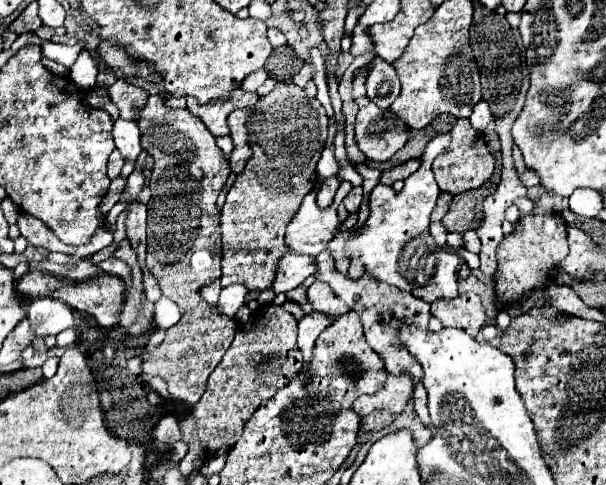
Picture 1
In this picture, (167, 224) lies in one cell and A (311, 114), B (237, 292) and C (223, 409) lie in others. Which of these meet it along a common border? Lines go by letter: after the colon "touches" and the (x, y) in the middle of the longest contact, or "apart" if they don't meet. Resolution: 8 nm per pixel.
A: touches (221, 244)
B: touches (223, 314)
C: touches (216, 366)

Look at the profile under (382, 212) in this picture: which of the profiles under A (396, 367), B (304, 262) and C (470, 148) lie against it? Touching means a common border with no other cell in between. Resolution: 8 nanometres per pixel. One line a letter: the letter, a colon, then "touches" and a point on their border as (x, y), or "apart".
A: touches (398, 288)
B: apart
C: touches (432, 162)

